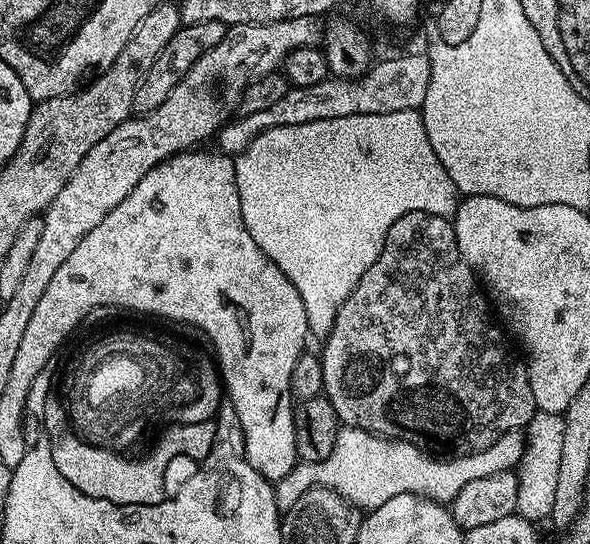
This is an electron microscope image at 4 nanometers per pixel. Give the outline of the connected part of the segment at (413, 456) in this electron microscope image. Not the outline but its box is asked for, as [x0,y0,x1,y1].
[275,427,525,510]

